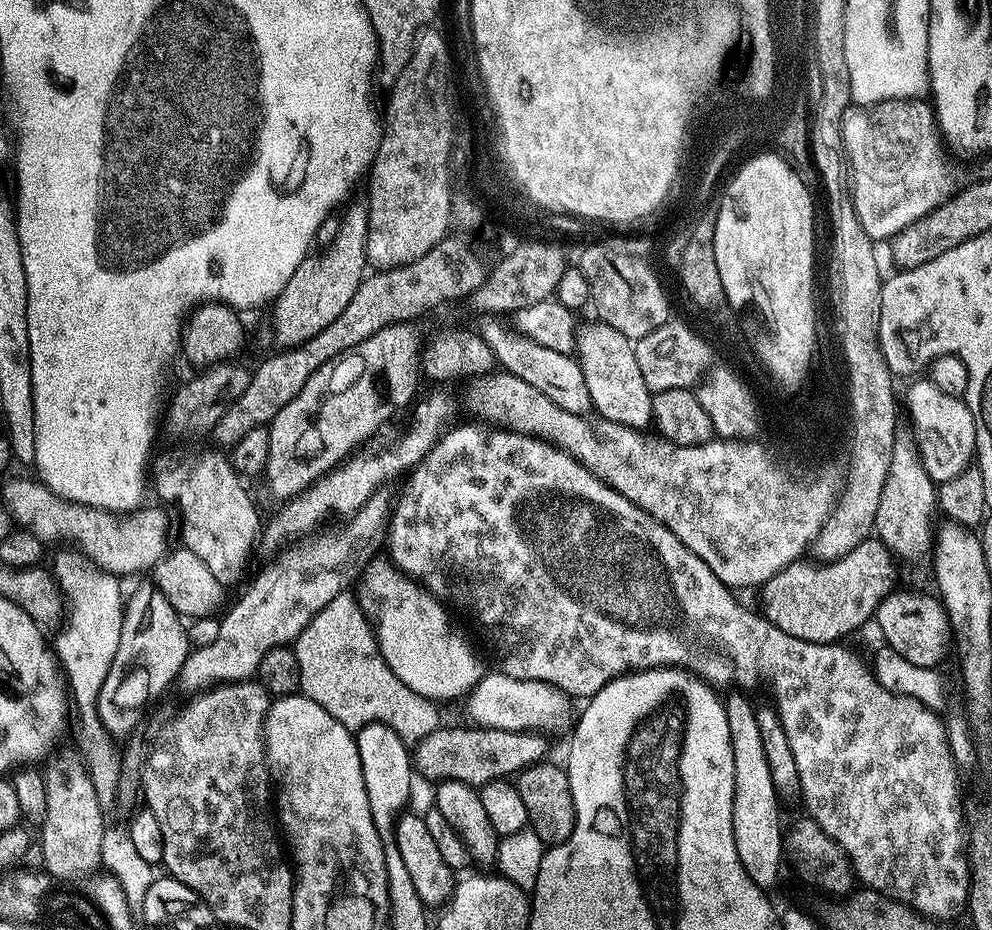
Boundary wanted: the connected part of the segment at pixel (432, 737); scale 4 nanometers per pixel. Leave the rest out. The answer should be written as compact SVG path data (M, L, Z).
M439 726L416 742L411 753L415 771L419 775L421 772L426 779L432 780L431 782L453 780L479 789L482 784L511 777L531 764L539 764L545 759L544 751L547 750L548 744L544 741L547 739L543 735L526 731L507 732L479 726L467 727Z

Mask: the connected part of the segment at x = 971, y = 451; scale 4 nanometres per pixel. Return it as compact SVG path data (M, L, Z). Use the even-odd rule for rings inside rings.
M921 378L908 388L908 412L916 427L920 458L934 482L943 482L962 474L976 454L976 427L968 405L959 396L942 394L931 380ZM920 439L920 440L919 440Z

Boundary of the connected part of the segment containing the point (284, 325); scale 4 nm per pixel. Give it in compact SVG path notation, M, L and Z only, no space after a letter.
M364 202L351 204L347 205L348 213L343 213L338 238L334 238L332 245L321 254L309 254L296 267L294 274L290 274L286 286L276 299L271 301L272 336L280 343L277 345L281 349L296 348L314 338L318 330L326 330L326 326L330 326L330 322L334 322L334 318L346 310L350 298L354 298L358 286L364 281L369 267L365 250L368 206Z

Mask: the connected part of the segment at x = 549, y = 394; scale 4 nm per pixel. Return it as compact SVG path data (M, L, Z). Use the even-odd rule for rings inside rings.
M492 318L485 328L482 328L482 335L486 346L494 350L494 358L497 365L503 371L514 374L514 378L522 378L534 386L534 390L542 390L550 402L558 402L562 410L570 410L570 414L588 416L593 411L590 390L586 390L586 378L580 369L579 359L572 354L558 354L558 350L550 350L547 346L538 346L530 338L521 336L513 327L503 328L499 319Z

